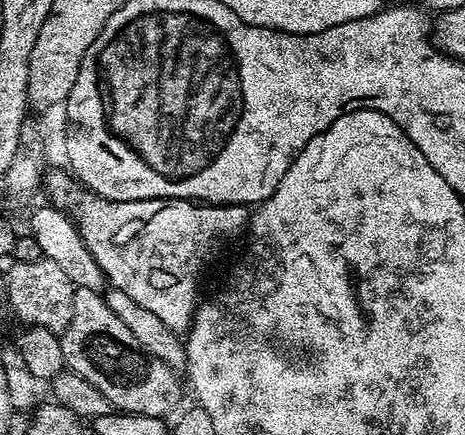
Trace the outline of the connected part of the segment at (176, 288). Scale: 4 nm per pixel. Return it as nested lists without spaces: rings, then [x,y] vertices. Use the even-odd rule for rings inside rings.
[[[66,168],[55,169],[46,174],[45,189],[47,185],[47,193],[50,204],[58,209],[61,209],[74,223],[77,231],[80,233],[81,239],[85,243],[85,247],[89,249],[89,254],[93,255],[93,259],[97,261],[97,267],[104,273],[106,280],[112,286],[121,291],[125,291],[125,295],[129,295],[129,299],[133,299],[133,303],[141,303],[141,307],[145,307],[145,311],[153,311],[153,315],[157,315],[157,319],[161,319],[161,323],[165,323],[165,327],[169,327],[174,333],[180,335],[186,334],[191,328],[191,320],[195,317],[197,308],[197,296],[195,292],[199,289],[199,272],[203,269],[203,264],[207,261],[207,256],[218,247],[222,241],[227,241],[230,237],[235,237],[244,232],[249,224],[249,209],[246,205],[208,205],[192,201],[190,199],[177,199],[176,197],[162,197],[161,199],[141,199],[140,201],[110,201],[101,195],[92,193],[86,187],[80,187],[77,184],[76,178],[72,176]]]

